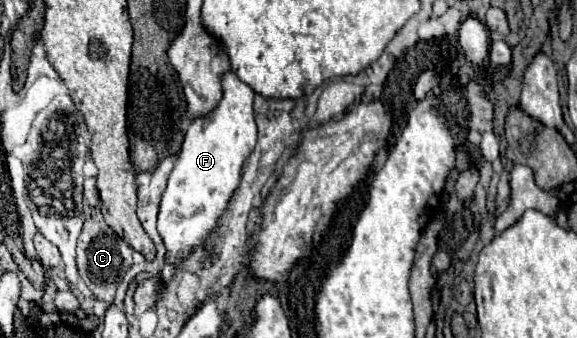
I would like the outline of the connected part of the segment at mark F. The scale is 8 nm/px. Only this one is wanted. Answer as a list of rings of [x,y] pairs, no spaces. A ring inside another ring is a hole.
[[[226,71],[222,75],[222,99],[216,109],[204,117],[196,117],[186,131],[158,213],[158,233],[168,249],[166,265],[160,273],[164,283],[172,279],[180,261],[216,227],[218,217],[240,183],[242,165],[256,145],[254,95],[252,87],[242,83],[232,71]]]

